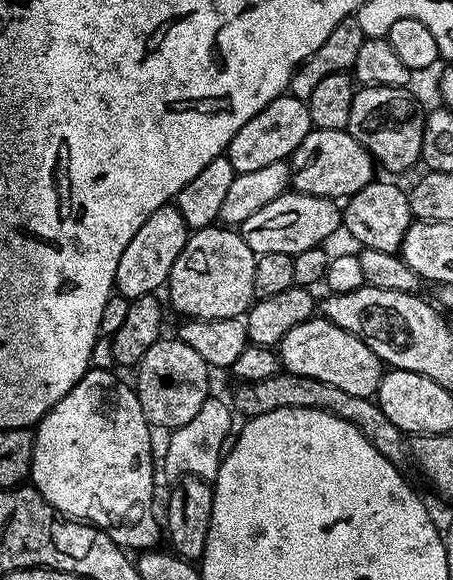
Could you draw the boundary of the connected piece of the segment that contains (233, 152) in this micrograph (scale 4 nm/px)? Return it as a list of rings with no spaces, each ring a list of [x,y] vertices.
[[[283,93],[264,105],[264,109],[260,109],[260,113],[256,113],[256,117],[248,121],[248,125],[242,126],[236,137],[232,137],[232,141],[226,146],[224,154],[228,161],[232,161],[235,173],[252,173],[252,169],[289,160],[313,127],[314,122],[308,113],[306,100]]]

